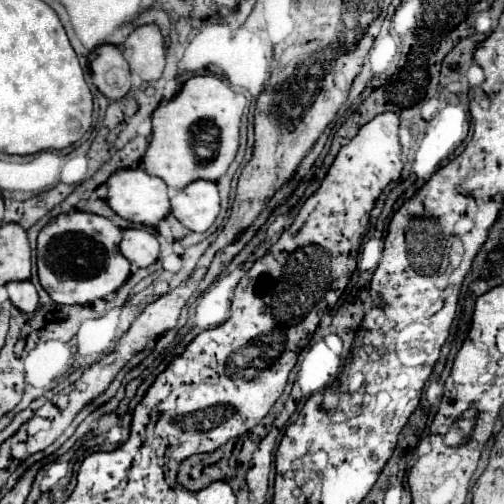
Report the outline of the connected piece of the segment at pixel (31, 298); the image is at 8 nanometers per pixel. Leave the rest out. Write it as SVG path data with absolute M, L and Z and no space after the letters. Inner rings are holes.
M27 281L27 283L7 283L5 287L9 291L11 303L19 311L33 313L39 307L39 295L37 295L37 289L33 287L31 281Z

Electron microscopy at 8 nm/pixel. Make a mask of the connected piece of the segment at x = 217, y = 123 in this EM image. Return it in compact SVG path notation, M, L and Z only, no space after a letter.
M197 75L153 113L153 135L141 167L161 177L167 187L181 191L197 179L217 181L233 163L239 149L239 123L247 99L237 95L221 77Z

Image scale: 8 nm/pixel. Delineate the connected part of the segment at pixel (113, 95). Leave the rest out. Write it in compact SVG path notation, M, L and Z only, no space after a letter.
M101 45L95 49L95 57L91 61L93 85L109 99L117 101L125 97L131 89L129 79L129 63L123 53L115 45Z

